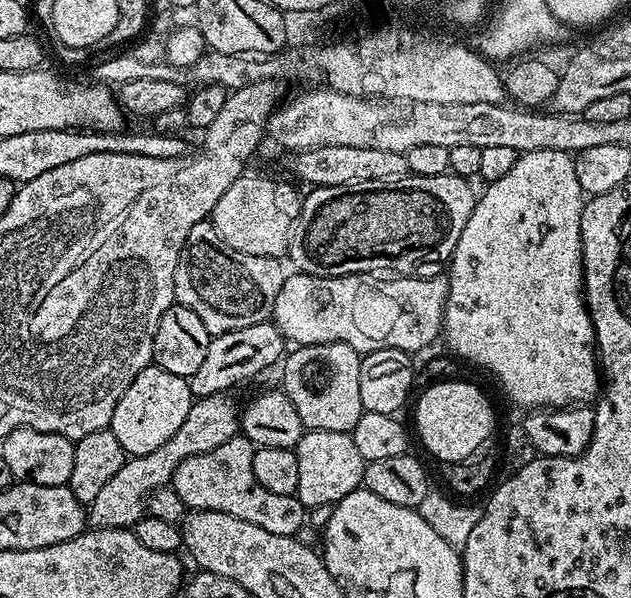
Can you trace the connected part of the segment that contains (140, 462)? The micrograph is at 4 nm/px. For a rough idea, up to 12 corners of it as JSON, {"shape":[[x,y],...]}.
{"shape":[[233,395],[199,396],[180,430],[131,456],[88,506],[96,528],[129,528],[184,458],[239,435]]}

